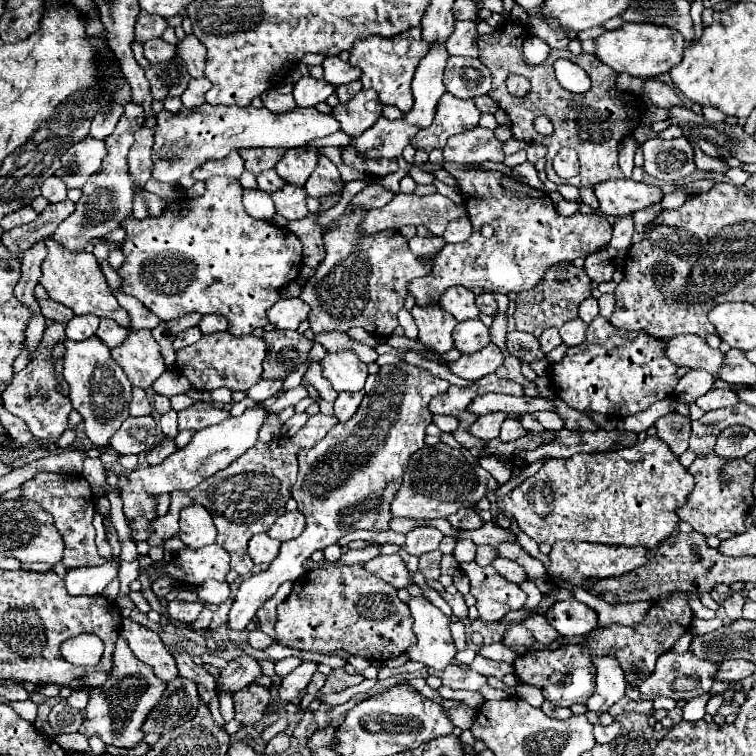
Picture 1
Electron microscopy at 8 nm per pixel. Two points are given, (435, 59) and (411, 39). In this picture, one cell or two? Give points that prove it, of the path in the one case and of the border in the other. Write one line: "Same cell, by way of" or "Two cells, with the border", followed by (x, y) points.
Two cells, with the border (404, 114), (413, 108), (412, 80), (419, 66), (419, 61), (429, 52), (430, 46)

